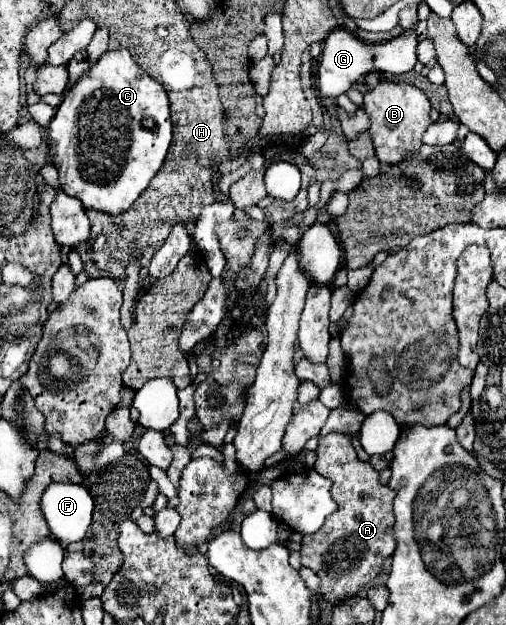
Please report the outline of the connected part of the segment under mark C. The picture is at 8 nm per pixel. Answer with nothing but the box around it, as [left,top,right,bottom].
[49,50,171,216]

